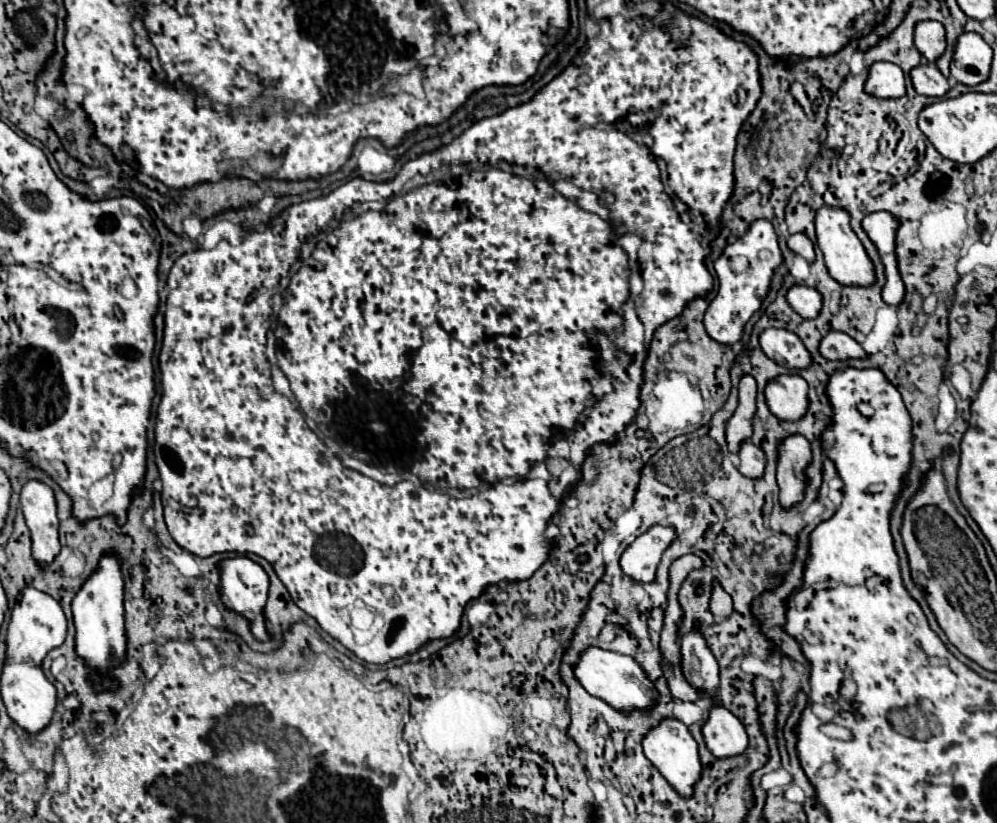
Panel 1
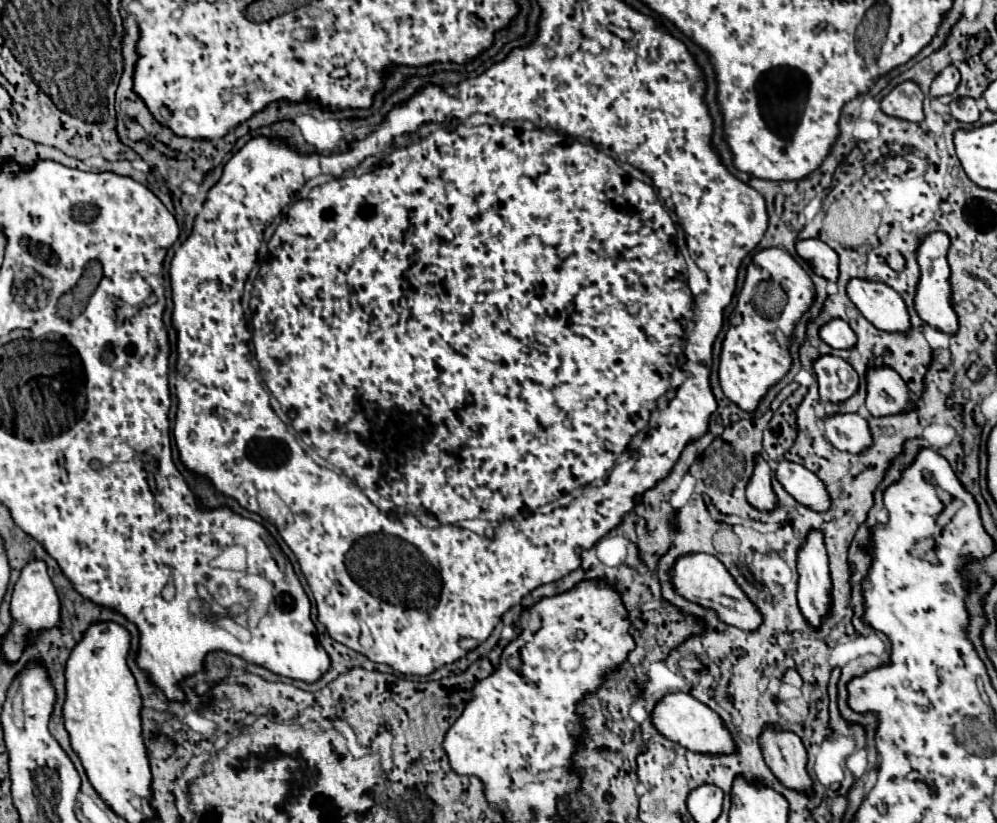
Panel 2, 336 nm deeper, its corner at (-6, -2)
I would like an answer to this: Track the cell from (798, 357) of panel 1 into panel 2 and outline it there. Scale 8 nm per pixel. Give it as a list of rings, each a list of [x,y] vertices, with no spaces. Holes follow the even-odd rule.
[[[819,357],[815,361],[815,373],[819,381],[819,395],[823,401],[843,403],[859,389],[859,375],[849,363],[839,357]]]

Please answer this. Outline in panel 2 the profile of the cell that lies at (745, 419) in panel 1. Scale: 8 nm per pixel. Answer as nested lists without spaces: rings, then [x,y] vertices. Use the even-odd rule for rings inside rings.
[[[757,455],[755,473],[747,485],[747,501],[759,511],[773,511],[779,505],[771,487],[771,463],[763,455]]]

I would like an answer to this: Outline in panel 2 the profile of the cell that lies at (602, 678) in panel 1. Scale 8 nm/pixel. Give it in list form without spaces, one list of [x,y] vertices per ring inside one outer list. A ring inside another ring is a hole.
[[[671,693],[663,701],[657,703],[653,711],[653,723],[659,729],[661,735],[665,735],[671,741],[677,741],[679,745],[701,753],[701,755],[731,755],[737,751],[731,731],[727,731],[727,725],[723,719],[705,703],[697,701],[695,697],[687,693]]]

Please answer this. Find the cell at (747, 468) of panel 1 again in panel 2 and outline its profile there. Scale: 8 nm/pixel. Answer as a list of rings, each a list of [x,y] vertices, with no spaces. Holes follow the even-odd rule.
[[[781,459],[775,469],[775,475],[801,505],[813,511],[827,511],[827,507],[831,505],[831,497],[825,483],[805,467]]]

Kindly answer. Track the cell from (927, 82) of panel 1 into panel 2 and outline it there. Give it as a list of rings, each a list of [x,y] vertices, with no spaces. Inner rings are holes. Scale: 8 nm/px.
[[[969,97],[953,99],[949,107],[951,107],[951,115],[961,123],[975,123],[981,117],[977,103],[973,99],[969,99]]]

